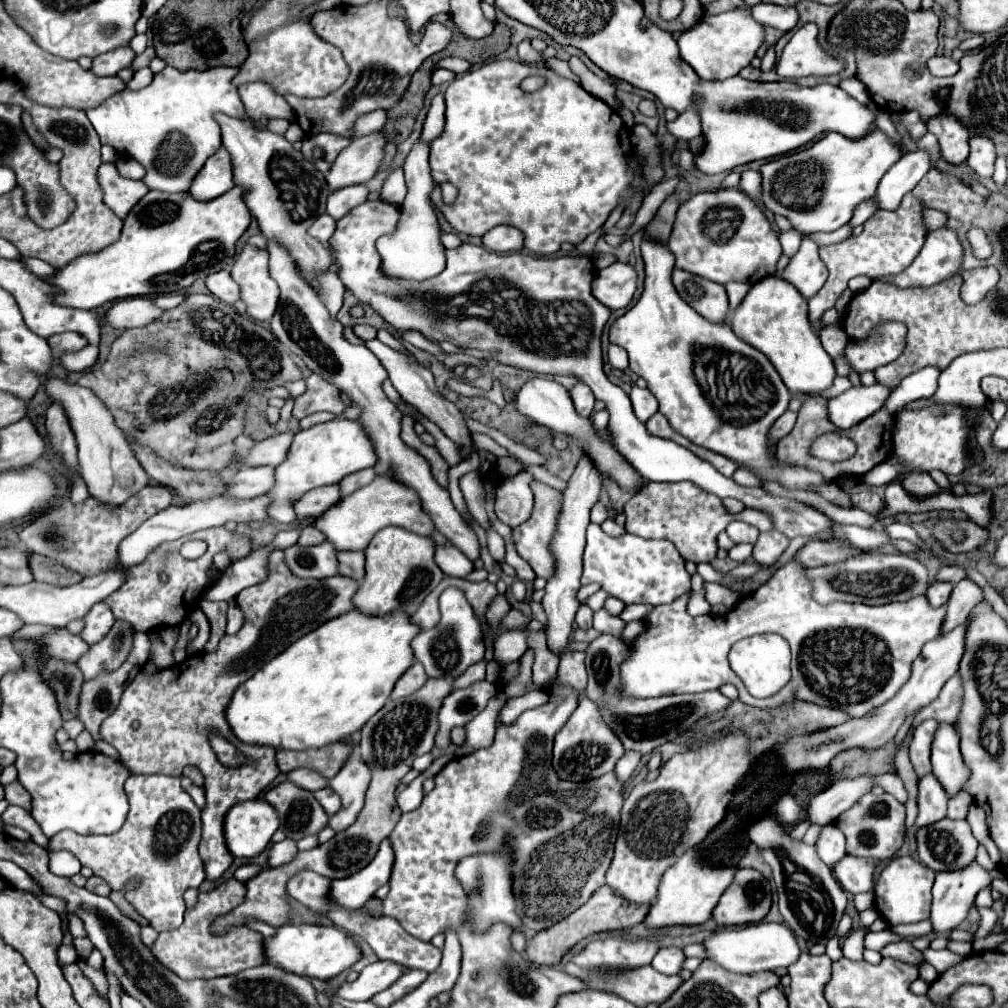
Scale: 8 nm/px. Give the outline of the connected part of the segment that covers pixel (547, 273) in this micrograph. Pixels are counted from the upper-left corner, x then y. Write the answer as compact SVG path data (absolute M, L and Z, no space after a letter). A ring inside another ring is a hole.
M366 200L364 204L356 206L350 210L342 220L336 222L336 232L332 234L332 250L336 250L336 258L340 258L340 280L352 294L368 304L372 310L376 310L388 324L392 324L396 330L420 330L428 340L442 342L450 340L458 348L472 348L472 350L482 350L482 352L492 352L492 360L500 364L508 364L514 368L530 370L536 374L552 374L552 376L576 376L584 384L588 384L596 396L596 400L602 400L606 404L606 410L610 412L610 422L608 422L608 434L612 440L612 446L640 472L640 476L648 482L692 482L704 492L716 494L718 498L736 498L744 502L746 508L754 510L764 510L774 528L782 532L788 538L804 536L804 538L824 538L826 542L834 542L838 546L852 546L848 540L840 536L832 536L832 530L836 522L828 518L826 514L818 512L816 508L776 496L768 492L764 486L756 488L746 488L736 484L732 478L724 478L720 472L716 472L708 462L686 450L684 446L652 436L644 422L640 422L632 410L632 402L628 394L612 384L608 376L602 370L602 348L600 348L600 336L604 330L604 324L610 318L610 310L600 304L592 292L590 292L590 282L594 278L594 264L586 256L560 256L560 258L538 258L530 254L496 254L490 252L482 246L474 244L462 244L456 250L446 250L446 268L426 280L426 282L400 282L400 280L390 280L380 274L380 254L376 252L376 238L380 234L388 234L396 228L396 222L400 218L400 210L394 204L388 204L384 200Z

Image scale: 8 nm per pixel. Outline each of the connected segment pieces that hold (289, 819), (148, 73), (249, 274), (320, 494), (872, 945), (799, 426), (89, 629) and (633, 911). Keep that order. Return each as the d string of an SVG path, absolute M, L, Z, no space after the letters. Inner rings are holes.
M282 782L262 794L276 808L280 828L292 840L300 840L308 834L318 834L326 824L328 816L316 802L314 794L296 786L294 782Z
M142 68L142 70L138 70L136 74L134 74L134 78L128 82L128 88L130 90L140 90L140 88L144 88L144 86L148 86L150 82L152 82L152 70L150 68Z
M246 244L232 266L232 278L240 284L240 296L250 318L268 322L280 298L276 282L268 274L268 254Z
M330 484L330 486L322 486L316 490L310 490L308 494L304 494L304 498L300 498L300 502L296 502L296 514L298 518L306 518L306 516L320 516L328 506L336 504L340 500L340 484Z
M891 930L869 932L864 939L866 949L880 951L886 944L900 941L902 938Z
M806 396L800 406L794 430L776 446L778 460L784 464L806 466L806 448L812 446L816 436L822 436L826 432L836 432L836 426L832 426L832 422L828 422L828 416L824 414L824 398Z
M94 604L90 612L84 616L84 630L80 632L80 638L88 644L98 642L108 634L108 630L114 626L114 616L108 612L106 604Z
M602 886L600 890L596 890L596 894L592 894L592 898L582 908L578 908L576 912L572 912L570 916L566 916L558 924L550 926L546 930L540 930L532 940L528 940L526 960L532 964L538 964L538 966L560 964L564 954L572 946L576 946L580 940L584 940L592 934L598 934L598 932L632 928L644 920L646 912L648 912L648 906L632 906L630 902L624 902L620 896L612 894L612 890L608 890L608 886Z

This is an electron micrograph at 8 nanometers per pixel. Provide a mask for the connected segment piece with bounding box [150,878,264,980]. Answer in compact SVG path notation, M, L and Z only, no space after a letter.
M228 880L214 888L212 892L202 892L198 896L198 902L192 910L184 914L184 924L172 932L160 932L158 940L152 944L152 954L154 958L172 970L176 976L182 980L196 980L196 978L216 978L216 976L228 976L236 974L244 968L252 968L264 962L262 956L262 940L264 936L244 928L244 926L234 926L226 934L216 934L212 932L212 924L216 918L226 916L232 912L240 902L244 902L246 886L238 880Z

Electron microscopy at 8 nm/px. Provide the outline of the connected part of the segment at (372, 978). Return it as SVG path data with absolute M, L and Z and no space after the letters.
M378 960L366 966L354 982L344 982L336 996L344 1000L370 1000L374 994L382 992L388 984L396 982L396 978L404 972L404 966L396 966L392 962Z

